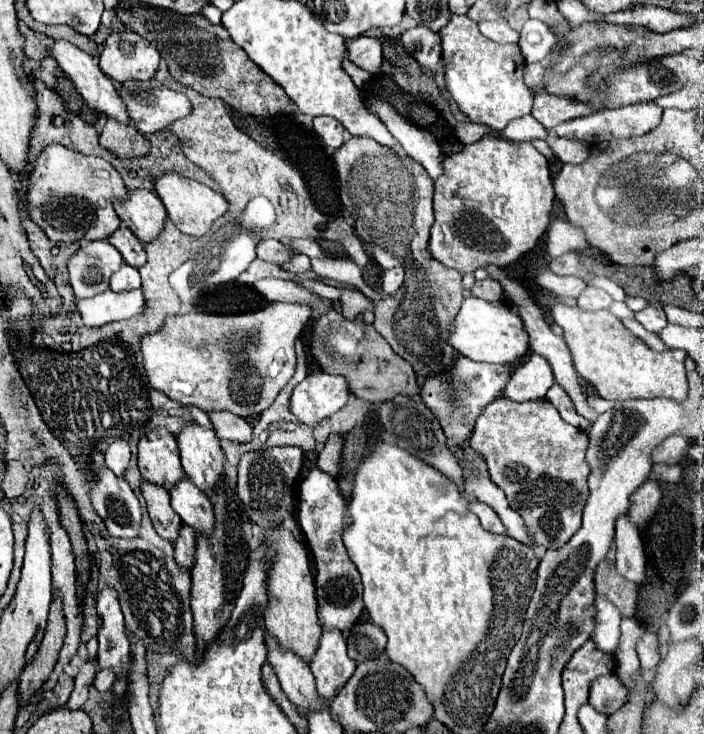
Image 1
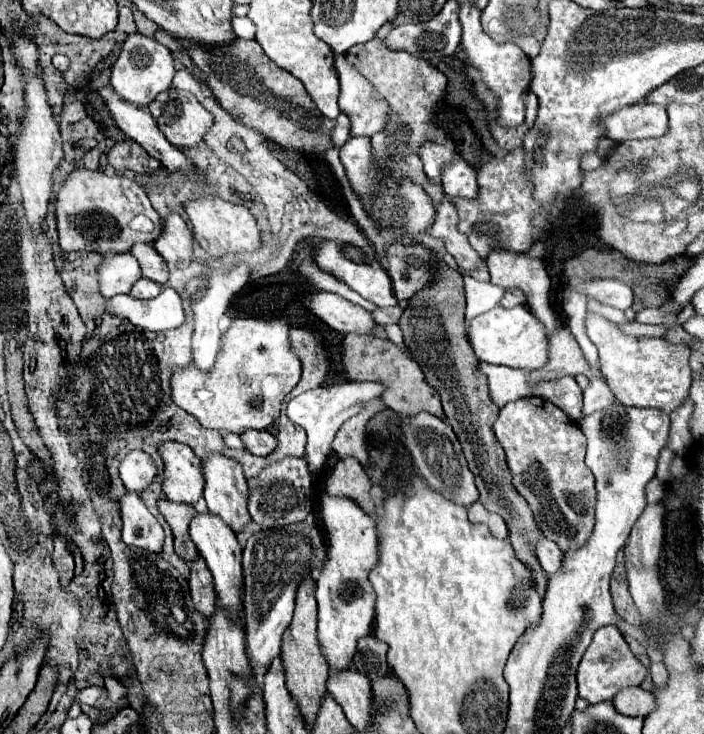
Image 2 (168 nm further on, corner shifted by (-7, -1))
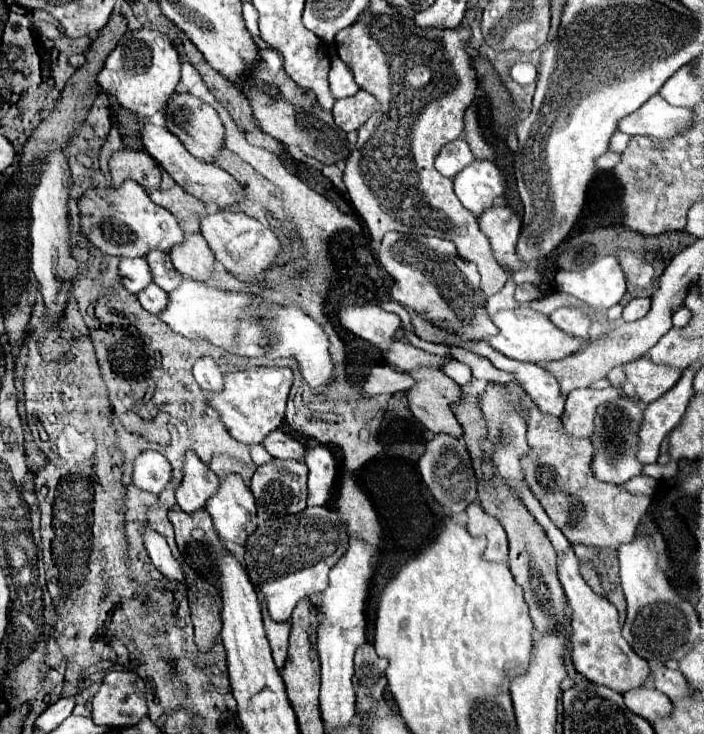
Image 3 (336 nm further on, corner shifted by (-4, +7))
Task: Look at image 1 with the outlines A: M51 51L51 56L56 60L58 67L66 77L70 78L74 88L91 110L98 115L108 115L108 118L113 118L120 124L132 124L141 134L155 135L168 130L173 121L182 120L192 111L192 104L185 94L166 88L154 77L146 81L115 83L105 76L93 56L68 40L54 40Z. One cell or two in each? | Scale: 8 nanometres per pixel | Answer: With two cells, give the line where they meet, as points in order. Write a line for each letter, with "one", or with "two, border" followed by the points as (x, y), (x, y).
A: two, border (115, 83), (116, 90), (127, 110), (131, 123)

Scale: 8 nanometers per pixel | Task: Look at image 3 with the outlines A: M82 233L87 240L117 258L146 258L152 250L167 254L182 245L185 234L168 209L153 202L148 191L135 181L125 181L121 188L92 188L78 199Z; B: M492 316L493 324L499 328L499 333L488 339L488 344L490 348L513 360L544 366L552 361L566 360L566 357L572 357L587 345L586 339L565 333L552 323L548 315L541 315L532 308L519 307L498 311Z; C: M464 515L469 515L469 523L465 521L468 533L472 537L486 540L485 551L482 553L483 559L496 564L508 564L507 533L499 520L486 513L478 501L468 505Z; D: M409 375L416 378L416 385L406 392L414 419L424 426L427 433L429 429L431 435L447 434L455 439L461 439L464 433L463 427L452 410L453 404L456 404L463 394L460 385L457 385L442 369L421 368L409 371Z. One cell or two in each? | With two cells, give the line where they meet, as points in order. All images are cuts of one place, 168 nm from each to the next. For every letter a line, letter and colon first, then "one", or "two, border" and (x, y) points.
A: one
B: one
C: one
D: one

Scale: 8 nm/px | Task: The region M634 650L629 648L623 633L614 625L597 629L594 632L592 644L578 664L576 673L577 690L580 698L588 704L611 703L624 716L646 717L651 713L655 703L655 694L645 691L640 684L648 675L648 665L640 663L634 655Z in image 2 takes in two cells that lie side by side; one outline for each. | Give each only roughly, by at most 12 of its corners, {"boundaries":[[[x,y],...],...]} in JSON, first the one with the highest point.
{"boundaries":[[[614,625],[597,629],[578,664],[588,704],[640,686],[640,663]],[[640,686],[623,687],[611,697],[618,713],[646,717],[655,694]]]}

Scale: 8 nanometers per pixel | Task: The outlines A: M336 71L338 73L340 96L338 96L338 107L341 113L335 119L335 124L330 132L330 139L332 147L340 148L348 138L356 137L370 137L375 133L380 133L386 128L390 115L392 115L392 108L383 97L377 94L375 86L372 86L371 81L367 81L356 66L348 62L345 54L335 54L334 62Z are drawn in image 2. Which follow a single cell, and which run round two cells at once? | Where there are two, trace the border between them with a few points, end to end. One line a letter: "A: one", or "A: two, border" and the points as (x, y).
A: two, border (341, 113), (349, 121), (349, 137)

